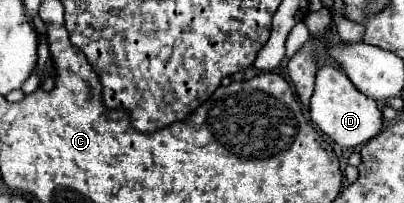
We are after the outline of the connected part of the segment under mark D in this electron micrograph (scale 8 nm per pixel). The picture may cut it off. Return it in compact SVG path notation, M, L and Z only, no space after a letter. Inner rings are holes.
M322 65L316 73L316 87L310 99L310 119L322 133L342 147L364 145L364 141L370 141L382 129L382 113L378 103L358 91L348 75L344 75L342 69L334 65Z

